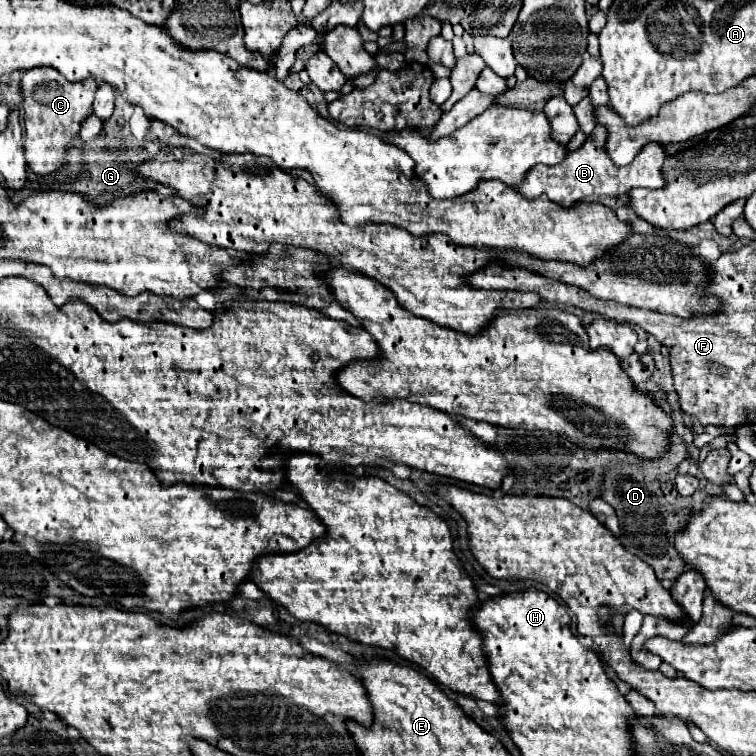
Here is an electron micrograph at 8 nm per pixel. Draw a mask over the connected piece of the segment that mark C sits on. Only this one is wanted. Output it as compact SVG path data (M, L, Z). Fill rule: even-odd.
M39 66L23 72L23 118L25 118L25 160L33 174L49 176L55 174L67 160L63 158L69 148L75 146L75 138L81 124L93 114L93 96L97 90L95 78L83 82L65 80L55 68Z

